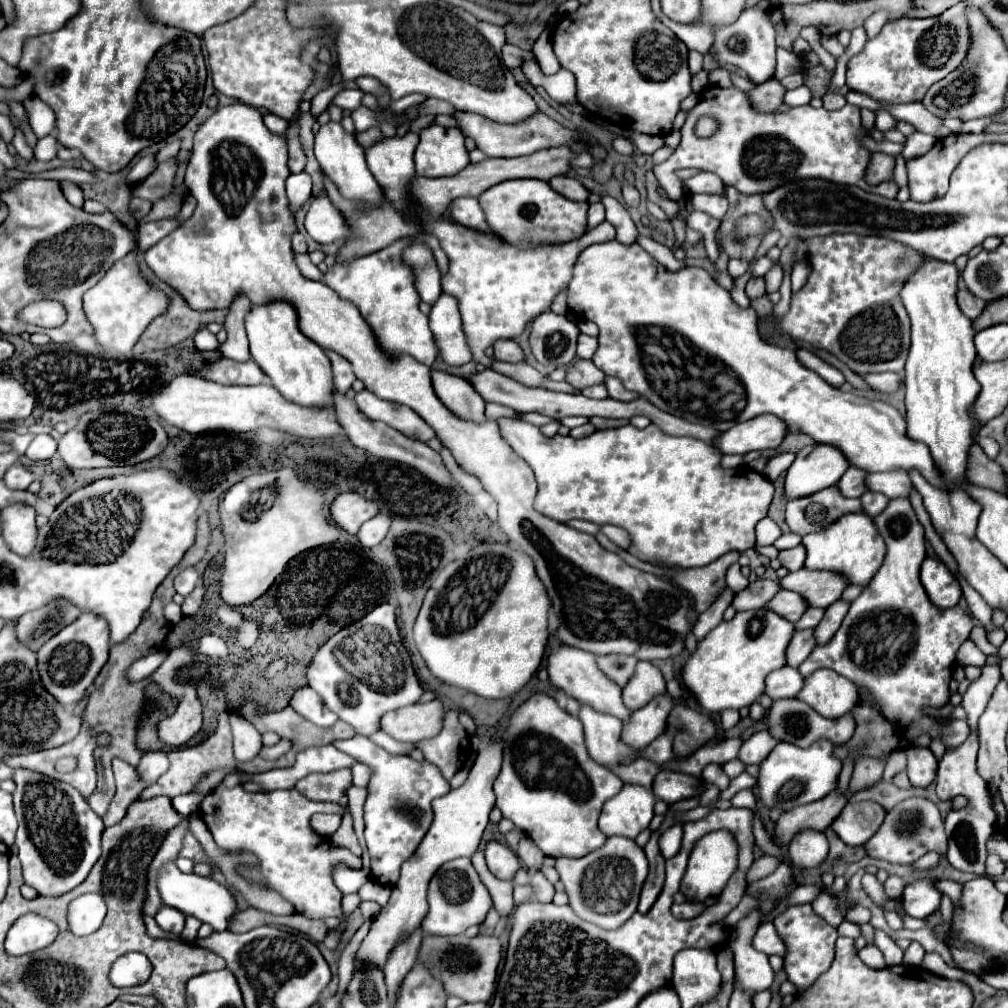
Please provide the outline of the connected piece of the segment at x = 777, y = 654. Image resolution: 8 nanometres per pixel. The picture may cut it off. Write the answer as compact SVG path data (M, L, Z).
M768 608L736 612L730 622L720 622L696 648L682 668L682 680L710 712L744 708L764 694L764 680L772 670L786 664L786 648L794 634L794 624Z

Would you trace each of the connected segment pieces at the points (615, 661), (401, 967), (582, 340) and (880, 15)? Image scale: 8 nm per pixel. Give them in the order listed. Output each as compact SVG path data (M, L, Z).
M604 656L604 658L598 658L598 666L604 668L604 674L608 674L620 686L624 686L628 682L628 678L634 674L636 662L638 660L632 658L632 656Z
M416 930L416 934L412 934L412 938L408 938L408 942L404 942L404 946L396 950L396 954L392 954L392 958L388 960L388 966L384 968L388 998L392 1006L396 1004L396 996L406 974L416 964L416 950L420 948L420 938L422 938L422 930Z
M580 332L580 336L578 336L578 356L580 358L592 358L596 348L598 348L598 340Z
M882 10L882 12L876 12L876 14L872 14L868 20L866 20L866 32L868 32L868 38L874 38L880 30L882 30L882 26L888 22L888 12L886 10Z

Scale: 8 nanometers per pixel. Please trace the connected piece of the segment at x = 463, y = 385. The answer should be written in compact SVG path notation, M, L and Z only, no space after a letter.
M432 370L432 386L436 396L444 402L444 406L450 408L454 414L460 414L460 418L468 418L474 422L486 420L484 400L460 376Z

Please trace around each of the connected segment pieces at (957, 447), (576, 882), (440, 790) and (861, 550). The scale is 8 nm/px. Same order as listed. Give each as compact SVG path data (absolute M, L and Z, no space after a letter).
M928 258L908 276L900 292L912 324L912 346L904 376L908 436L930 448L936 466L940 466L948 478L964 478L968 450L974 442L972 430L976 428L968 410L980 392L980 384L972 374L976 330L972 320L966 318L956 304L956 282L958 272L954 264Z
M608 838L606 846L582 858L558 858L556 870L576 916L604 930L620 928L638 906L638 896L648 874L644 850L630 838Z
M364 736L338 740L334 742L334 746L374 770L364 806L364 836L372 860L372 876L382 886L394 886L400 878L400 866L414 854L432 824L432 800L448 794L450 784L430 762L418 762L410 756L392 756Z
M864 512L844 514L842 518L838 518L824 530L804 536L802 544L808 550L808 556L806 556L808 568L812 568L812 570L828 568L832 572L840 572L850 580L850 584L860 584L860 586L868 586L868 582L872 580L872 576L876 574L876 570L880 568L880 564L886 556L886 544L882 540L878 528L876 528L874 520Z

